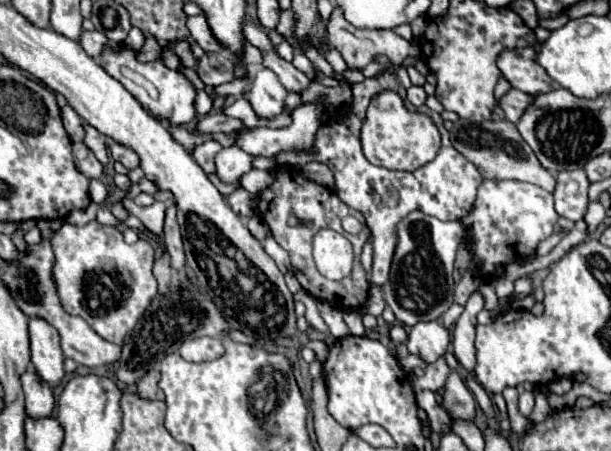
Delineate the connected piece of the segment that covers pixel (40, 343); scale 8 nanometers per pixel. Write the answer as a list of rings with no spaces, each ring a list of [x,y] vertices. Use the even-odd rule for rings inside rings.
[[[40,318],[30,320],[30,356],[34,372],[50,386],[56,388],[64,378],[64,354],[60,336],[54,326]]]

